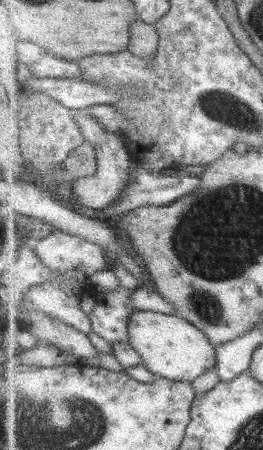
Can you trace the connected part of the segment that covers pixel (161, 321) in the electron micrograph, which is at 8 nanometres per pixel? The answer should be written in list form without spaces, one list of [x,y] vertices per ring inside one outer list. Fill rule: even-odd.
[[[141,310],[131,315],[132,345],[145,358],[145,365],[160,378],[194,383],[219,365],[218,347],[199,326],[184,317],[151,310]]]

